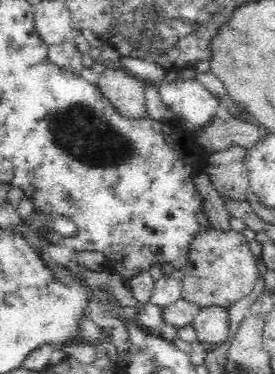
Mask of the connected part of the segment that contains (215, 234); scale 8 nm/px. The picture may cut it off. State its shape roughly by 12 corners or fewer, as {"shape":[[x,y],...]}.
{"shape":[[242,234],[191,243],[182,298],[200,309],[253,292],[257,259]]}

